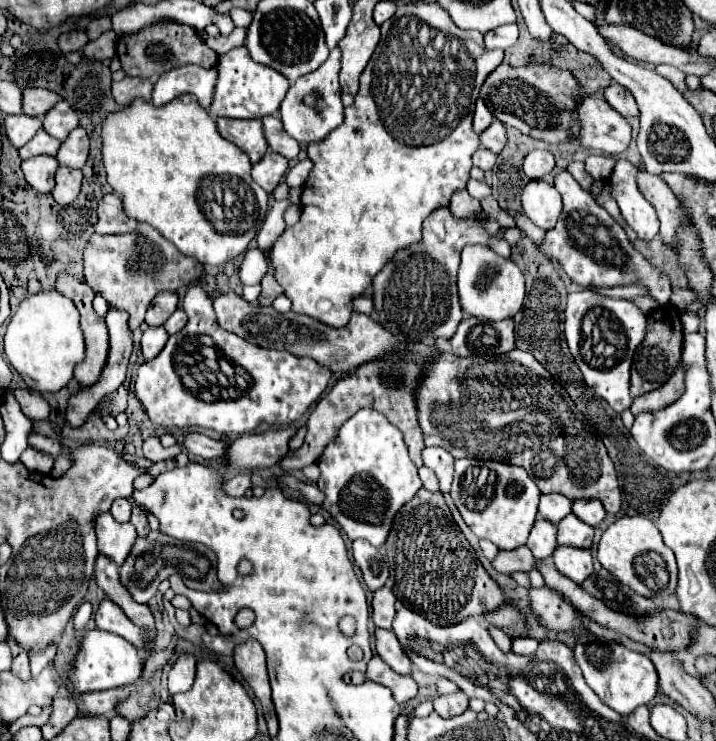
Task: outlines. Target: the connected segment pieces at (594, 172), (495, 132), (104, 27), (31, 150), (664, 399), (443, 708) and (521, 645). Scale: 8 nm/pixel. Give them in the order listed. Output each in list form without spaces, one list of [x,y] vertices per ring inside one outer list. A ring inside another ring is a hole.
[[[589,156],[585,160],[585,170],[593,180],[605,182],[609,178],[609,172],[613,172],[613,164],[615,164],[615,160],[611,156],[609,158],[605,158],[605,156]]]
[[[495,120],[485,132],[479,134],[479,140],[481,140],[483,148],[489,148],[491,152],[499,152],[503,148],[503,144],[507,142],[505,126],[499,120]]]
[[[101,16],[101,18],[95,18],[95,20],[89,22],[89,26],[87,26],[87,36],[89,36],[89,40],[95,40],[95,38],[99,38],[103,32],[107,32],[107,30],[111,30],[111,18],[109,18],[109,16]]]
[[[39,130],[39,132],[37,132],[37,134],[35,134],[35,136],[25,144],[25,146],[19,148],[19,156],[21,156],[23,160],[33,158],[33,156],[39,156],[39,154],[55,156],[57,150],[59,150],[59,146],[61,146],[59,140],[51,138],[45,130]]]
[[[679,366],[673,376],[657,390],[645,394],[645,396],[639,396],[639,398],[633,398],[633,404],[631,404],[631,412],[633,416],[641,414],[641,412],[649,412],[649,410],[659,410],[659,408],[665,408],[667,404],[675,402],[681,392],[685,390],[685,366]]]
[[[457,690],[455,694],[447,694],[447,696],[437,696],[433,700],[435,704],[435,712],[441,714],[443,718],[449,718],[449,716],[457,716],[461,712],[467,710],[469,706],[469,698],[465,696],[465,692]]]
[[[517,638],[513,640],[513,652],[517,652],[519,656],[531,656],[537,650],[537,640],[535,638]]]

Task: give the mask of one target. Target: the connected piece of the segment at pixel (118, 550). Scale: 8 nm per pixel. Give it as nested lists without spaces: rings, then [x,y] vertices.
[[[107,512],[95,520],[95,532],[97,532],[97,542],[99,542],[99,554],[109,556],[109,560],[121,566],[127,560],[137,540],[137,532],[133,524],[131,522],[119,524]]]

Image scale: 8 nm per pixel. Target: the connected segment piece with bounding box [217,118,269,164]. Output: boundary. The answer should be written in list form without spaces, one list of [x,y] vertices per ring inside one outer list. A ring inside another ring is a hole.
[[[217,118],[219,134],[233,142],[239,150],[243,150],[251,164],[257,164],[265,152],[269,150],[267,140],[263,136],[261,120],[233,120],[233,118]]]

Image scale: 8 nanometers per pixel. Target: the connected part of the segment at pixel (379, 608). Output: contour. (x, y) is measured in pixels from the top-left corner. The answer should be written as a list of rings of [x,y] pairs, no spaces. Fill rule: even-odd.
[[[379,588],[373,592],[373,602],[371,602],[371,608],[373,608],[373,622],[377,628],[385,628],[389,630],[391,628],[391,622],[395,618],[395,596],[389,588]]]

